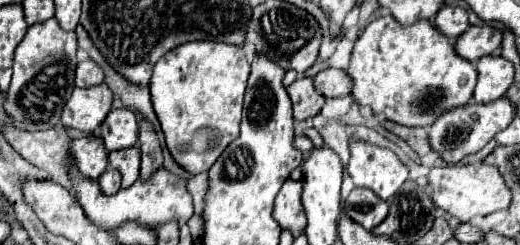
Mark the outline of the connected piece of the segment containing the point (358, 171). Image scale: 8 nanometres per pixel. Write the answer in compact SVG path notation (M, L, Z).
M351 138L349 152L351 160L347 164L347 172L353 184L371 188L381 200L389 200L407 180L407 168L387 148Z

